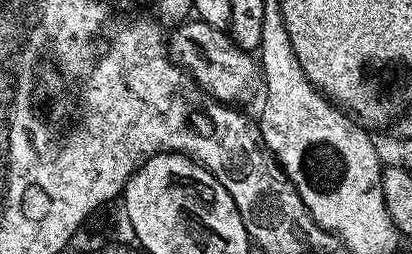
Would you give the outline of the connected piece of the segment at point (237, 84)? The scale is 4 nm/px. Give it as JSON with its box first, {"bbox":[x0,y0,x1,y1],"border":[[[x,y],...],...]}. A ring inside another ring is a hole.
{"bbox":[168,18,259,102],"border":[[[190,18],[174,27],[168,37],[169,56],[214,101],[237,102],[259,84],[259,64],[248,51],[240,48],[224,28]]]}

